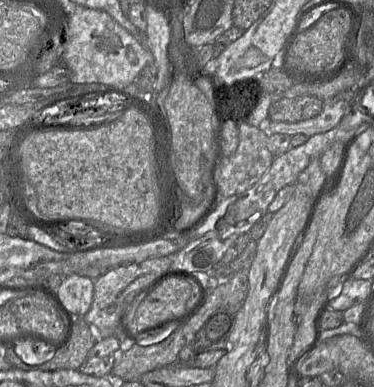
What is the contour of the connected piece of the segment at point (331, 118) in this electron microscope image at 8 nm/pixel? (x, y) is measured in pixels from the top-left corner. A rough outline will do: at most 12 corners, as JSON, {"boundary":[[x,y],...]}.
{"boundary":[[342,98],[323,100],[322,112],[287,123],[267,118],[259,129],[268,136],[332,130],[350,110]]}

